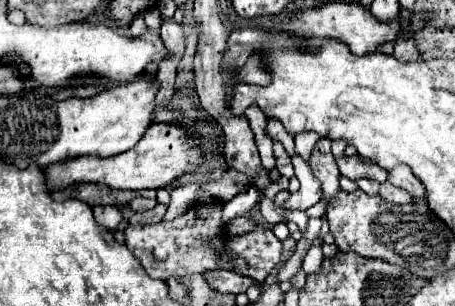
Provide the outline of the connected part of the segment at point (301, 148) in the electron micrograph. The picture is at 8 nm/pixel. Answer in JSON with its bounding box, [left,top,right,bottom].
[294,132,320,160]

